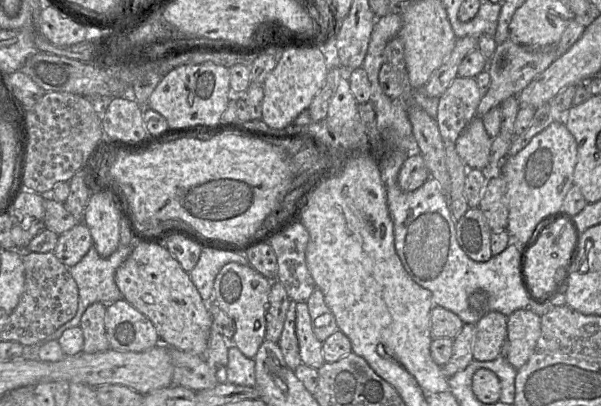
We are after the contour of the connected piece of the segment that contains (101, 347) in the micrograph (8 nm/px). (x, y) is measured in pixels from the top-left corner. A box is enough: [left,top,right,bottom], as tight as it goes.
[79,302,110,354]

